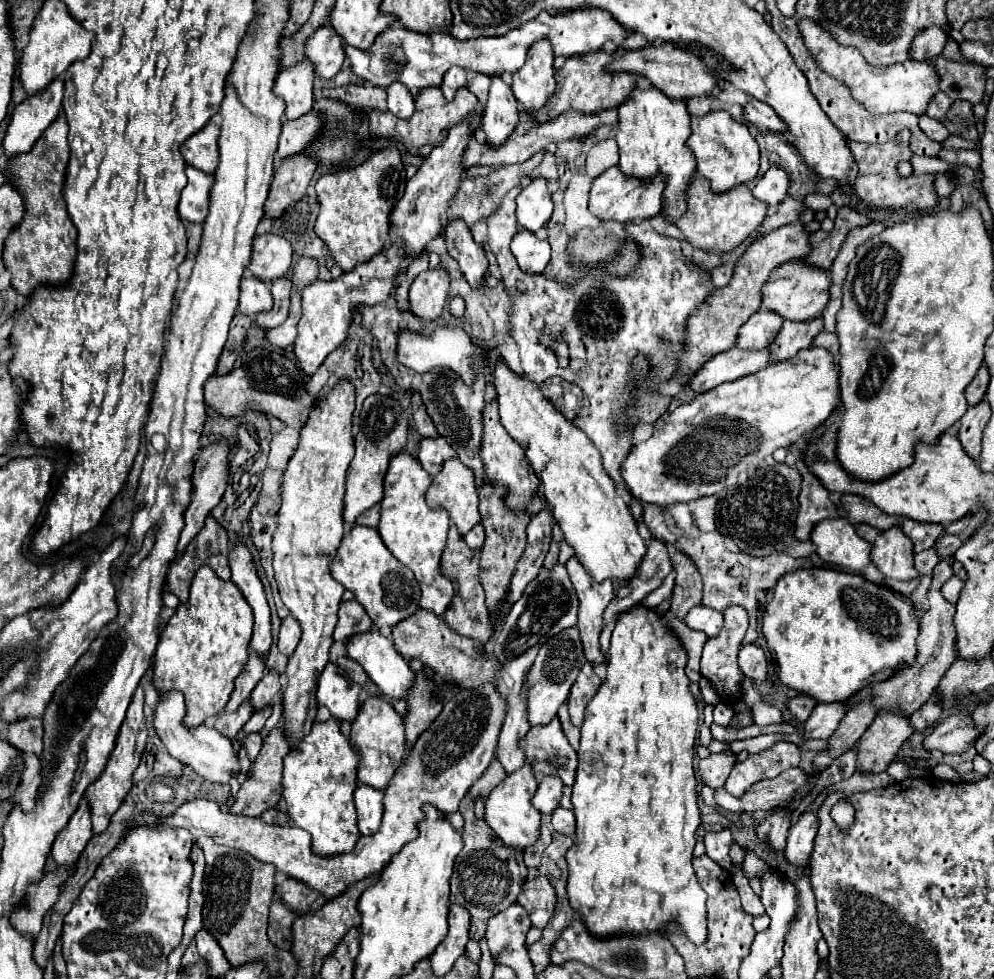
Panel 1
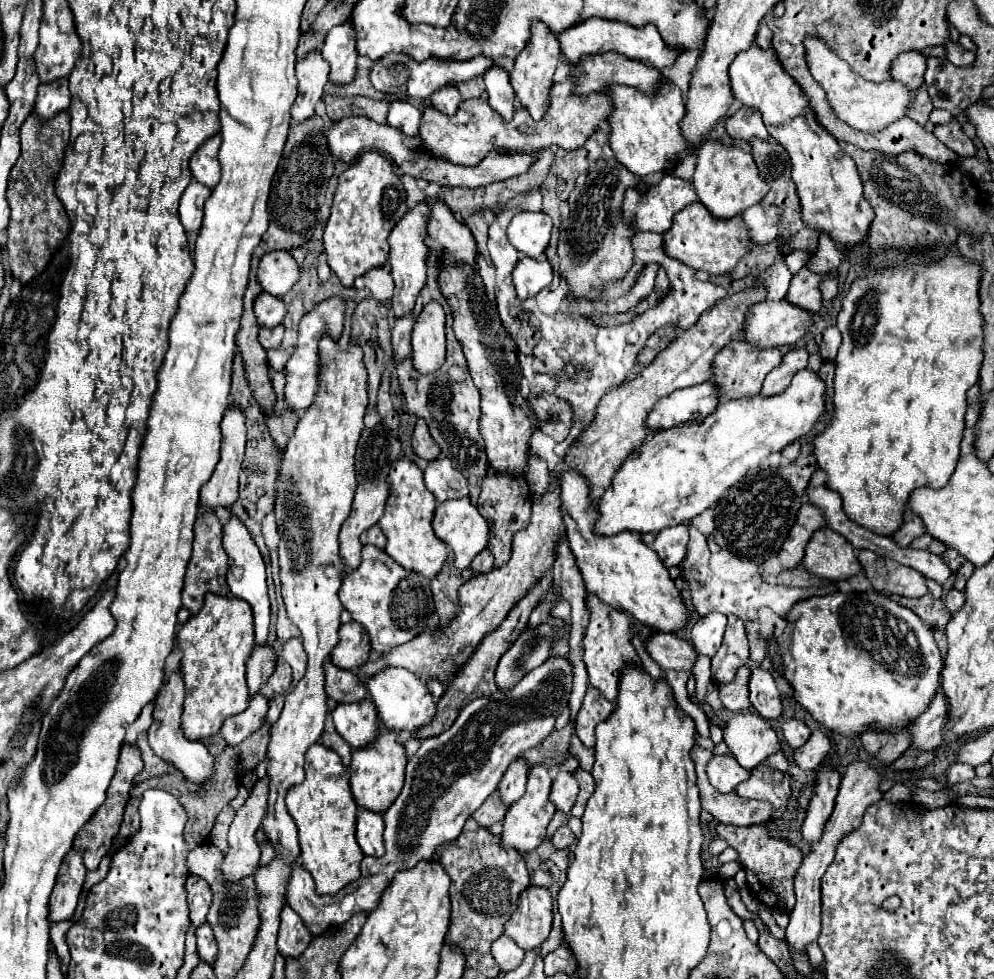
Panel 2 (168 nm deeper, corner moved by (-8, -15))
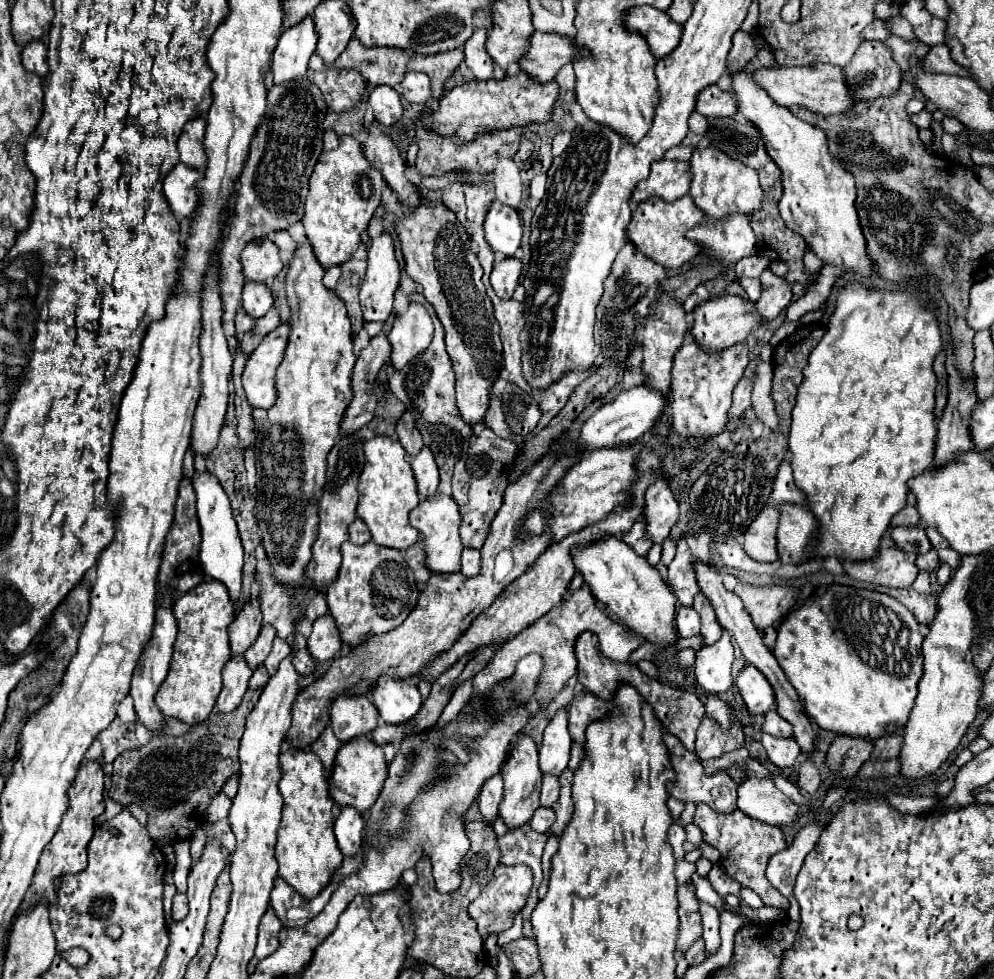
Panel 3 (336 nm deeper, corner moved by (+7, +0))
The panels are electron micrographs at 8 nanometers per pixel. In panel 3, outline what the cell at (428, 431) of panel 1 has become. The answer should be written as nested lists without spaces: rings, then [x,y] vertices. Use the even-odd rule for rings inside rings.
[[[406,411],[406,413],[400,417],[400,421],[396,423],[396,435],[398,435],[398,441],[402,443],[402,447],[406,449],[406,453],[408,453],[410,457],[418,455],[420,449],[424,447],[422,437],[420,437],[420,431],[416,429],[414,419],[412,419],[412,415],[410,415],[408,411]]]

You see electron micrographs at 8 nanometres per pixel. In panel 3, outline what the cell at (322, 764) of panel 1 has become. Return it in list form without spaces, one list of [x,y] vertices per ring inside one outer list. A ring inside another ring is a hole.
[[[288,749],[280,755],[282,779],[278,789],[284,797],[282,821],[278,827],[276,841],[276,861],[278,875],[298,891],[304,901],[312,901],[332,879],[336,867],[342,863],[342,853],[334,837],[334,817],[332,799],[328,797],[328,781],[324,777],[322,761],[310,749]]]

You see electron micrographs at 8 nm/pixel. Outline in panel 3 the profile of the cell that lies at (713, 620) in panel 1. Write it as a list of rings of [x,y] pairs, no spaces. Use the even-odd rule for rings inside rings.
[[[680,607],[676,613],[676,629],[680,637],[692,637],[700,633],[700,617],[692,607]]]

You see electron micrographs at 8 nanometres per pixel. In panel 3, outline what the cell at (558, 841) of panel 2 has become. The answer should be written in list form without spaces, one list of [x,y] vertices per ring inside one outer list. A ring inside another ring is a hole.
[[[538,807],[538,809],[534,811],[532,819],[530,819],[530,827],[532,827],[534,831],[538,831],[538,833],[546,833],[546,831],[552,827],[554,819],[556,819],[556,815],[554,815],[552,809]]]

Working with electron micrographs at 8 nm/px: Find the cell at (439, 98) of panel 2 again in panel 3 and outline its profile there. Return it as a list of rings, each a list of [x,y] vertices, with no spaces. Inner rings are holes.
[[[408,71],[400,83],[402,87],[402,97],[408,103],[418,103],[424,105],[430,99],[430,79],[424,73],[414,73]]]

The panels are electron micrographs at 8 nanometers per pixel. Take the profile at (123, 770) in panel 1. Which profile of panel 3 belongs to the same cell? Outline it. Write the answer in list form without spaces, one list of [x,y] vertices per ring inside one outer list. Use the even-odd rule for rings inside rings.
[[[90,761],[86,765],[82,765],[78,769],[76,779],[72,781],[70,789],[68,789],[68,809],[62,817],[60,829],[56,831],[56,835],[52,837],[52,841],[46,845],[44,853],[40,855],[34,879],[32,879],[32,887],[28,889],[28,893],[24,895],[24,901],[20,905],[20,911],[16,911],[16,915],[28,911],[32,905],[38,905],[42,901],[46,903],[55,903],[56,896],[54,895],[54,881],[62,875],[68,873],[80,873],[86,867],[86,847],[88,841],[92,839],[94,833],[94,821],[96,817],[100,817],[104,813],[104,771],[100,761]]]

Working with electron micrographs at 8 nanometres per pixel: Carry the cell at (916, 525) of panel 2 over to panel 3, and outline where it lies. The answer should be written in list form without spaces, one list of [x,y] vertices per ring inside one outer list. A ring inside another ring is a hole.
[[[908,493],[908,503],[906,509],[902,509],[890,523],[890,527],[896,525],[918,525],[920,517],[918,517],[918,507],[916,507],[916,497],[912,493]]]

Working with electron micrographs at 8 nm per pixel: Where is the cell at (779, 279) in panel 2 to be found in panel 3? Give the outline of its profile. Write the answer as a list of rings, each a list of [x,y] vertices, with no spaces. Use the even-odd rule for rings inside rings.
[[[742,277],[738,279],[738,283],[744,287],[744,291],[748,293],[750,301],[756,301],[760,297],[760,283],[758,283],[758,278]]]

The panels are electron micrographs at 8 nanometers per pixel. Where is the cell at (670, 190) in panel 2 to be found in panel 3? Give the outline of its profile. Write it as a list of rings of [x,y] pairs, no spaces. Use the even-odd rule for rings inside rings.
[[[654,161],[650,167],[650,177],[640,181],[632,193],[632,201],[640,203],[648,197],[660,197],[664,201],[676,201],[684,197],[690,189],[690,163],[688,161]]]

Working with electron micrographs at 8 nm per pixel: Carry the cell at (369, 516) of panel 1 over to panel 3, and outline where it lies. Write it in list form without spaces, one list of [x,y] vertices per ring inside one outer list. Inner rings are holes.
[[[356,519],[352,525],[350,525],[350,543],[354,545],[364,545],[370,541],[370,533],[368,533],[368,527]]]

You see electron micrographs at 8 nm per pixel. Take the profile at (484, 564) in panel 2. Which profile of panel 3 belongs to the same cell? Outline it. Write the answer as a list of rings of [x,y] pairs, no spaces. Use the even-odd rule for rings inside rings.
[[[464,549],[462,551],[462,575],[476,577],[480,573],[480,553],[476,549]]]

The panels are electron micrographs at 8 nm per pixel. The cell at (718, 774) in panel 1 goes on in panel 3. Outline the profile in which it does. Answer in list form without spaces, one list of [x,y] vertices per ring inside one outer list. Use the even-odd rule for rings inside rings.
[[[706,715],[702,719],[696,735],[696,753],[700,759],[714,759],[738,747],[744,747],[744,733],[738,719],[734,719],[726,731],[712,717]]]

